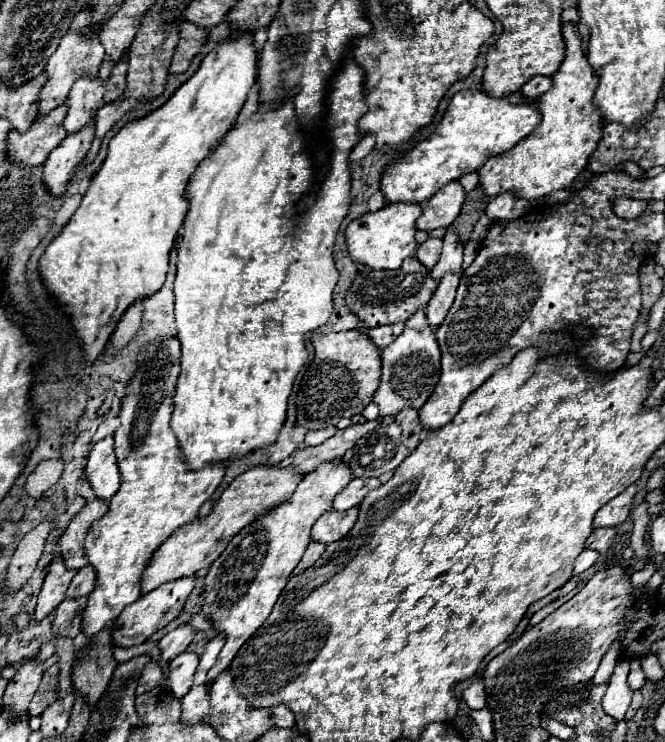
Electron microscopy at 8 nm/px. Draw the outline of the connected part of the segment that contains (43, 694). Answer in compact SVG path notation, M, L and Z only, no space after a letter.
M57 664L43 672L43 680L41 680L31 704L29 704L29 714L31 716L39 716L47 708L47 704L57 700L57 678L59 678Z

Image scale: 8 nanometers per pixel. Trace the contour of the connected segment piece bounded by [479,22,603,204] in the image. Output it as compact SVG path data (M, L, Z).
M563 22L563 38L567 48L565 60L553 74L553 88L537 102L543 116L541 124L529 136L519 140L509 152L491 156L479 168L483 192L491 198L511 192L515 198L535 204L553 190L569 188L589 166L589 156L595 152L603 128L601 116L591 102L597 90L597 74L587 62L587 56L581 50L581 40L571 22Z

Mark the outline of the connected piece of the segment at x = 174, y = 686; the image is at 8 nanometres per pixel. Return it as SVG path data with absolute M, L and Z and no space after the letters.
M183 652L169 662L169 674L165 684L177 698L183 698L183 694L187 694L187 690L191 688L197 664L199 656L193 652Z

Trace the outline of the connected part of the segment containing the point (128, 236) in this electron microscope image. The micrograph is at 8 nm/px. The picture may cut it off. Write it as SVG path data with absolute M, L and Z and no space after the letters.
M237 32L237 38L229 36L221 40L217 48L201 60L197 72L183 82L161 108L145 118L127 122L111 138L109 154L85 192L81 206L41 256L39 270L43 282L71 316L75 332L83 340L87 364L103 350L127 306L137 298L151 296L163 286L169 268L169 252L189 208L189 200L185 198L189 178L199 164L211 156L215 144L231 130L231 122L235 122L249 90L255 86L257 60L259 52L253 44L253 32Z

